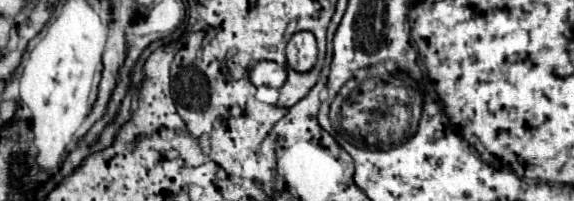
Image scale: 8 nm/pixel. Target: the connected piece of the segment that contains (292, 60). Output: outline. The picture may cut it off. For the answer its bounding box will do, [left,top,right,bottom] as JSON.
[287,32,317,72]

